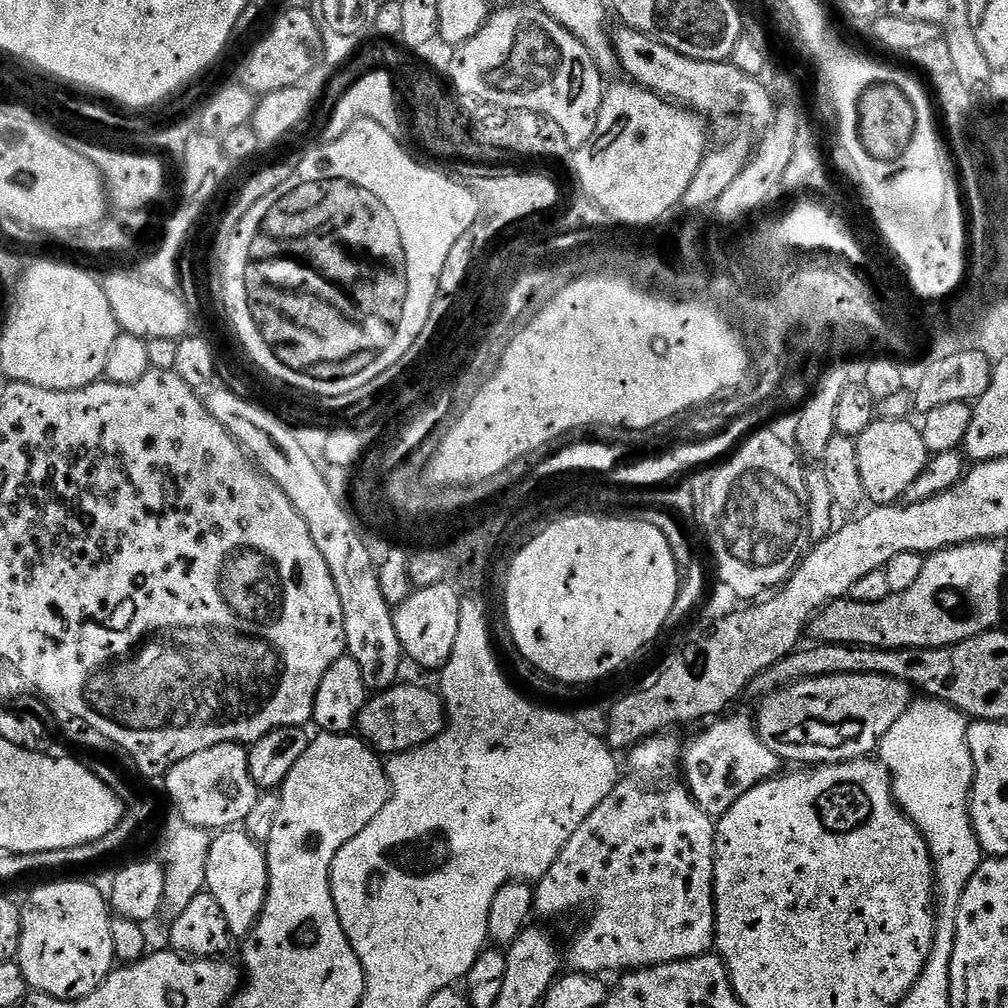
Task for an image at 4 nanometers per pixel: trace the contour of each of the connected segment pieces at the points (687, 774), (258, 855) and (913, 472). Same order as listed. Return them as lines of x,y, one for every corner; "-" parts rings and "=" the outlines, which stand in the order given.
728,715
713,719
704,726
709,728
702,729
682,748
683,783
698,806
702,806
705,814
713,818
724,816
726,810
730,810
730,806
734,806
734,802
738,802
738,798
742,798
742,794
749,792
755,784
771,780
782,772
780,756
762,742
756,733
753,717
=
240,828
217,833
213,837
206,862
205,889
221,907
233,939
242,940
251,932
264,909
265,895
268,892
268,860
265,849
=
911,419
873,420
862,434
855,437
858,446
858,470
862,473
865,497
873,505
894,504
904,500
906,490
914,478
922,474
929,458
929,450
922,438
919,427

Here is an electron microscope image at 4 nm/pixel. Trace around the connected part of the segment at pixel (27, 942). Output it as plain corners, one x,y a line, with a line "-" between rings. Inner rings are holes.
56,878
53,879
53,884
44,884
41,888
36,888
28,896
28,901
23,901
22,911
20,913
20,951
18,953
18,963
22,974
26,978
29,989
32,992
41,992
47,996
53,996
59,1000
77,1000
83,996
88,996
93,990
100,985
106,977
114,970
114,965
117,963
116,955
114,954
114,938
110,938
110,904
104,896
92,884
87,884
87,879
84,878

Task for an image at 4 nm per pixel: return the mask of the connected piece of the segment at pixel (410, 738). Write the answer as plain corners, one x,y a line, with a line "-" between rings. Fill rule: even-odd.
397,682
390,688
377,691
369,695
368,700
362,706
360,716
356,719
355,731
361,740
377,754
383,754
391,758
400,752
409,752
412,748
421,748
426,742
438,738
446,727
446,713
444,710
444,698
439,691
423,688
420,684
404,684

